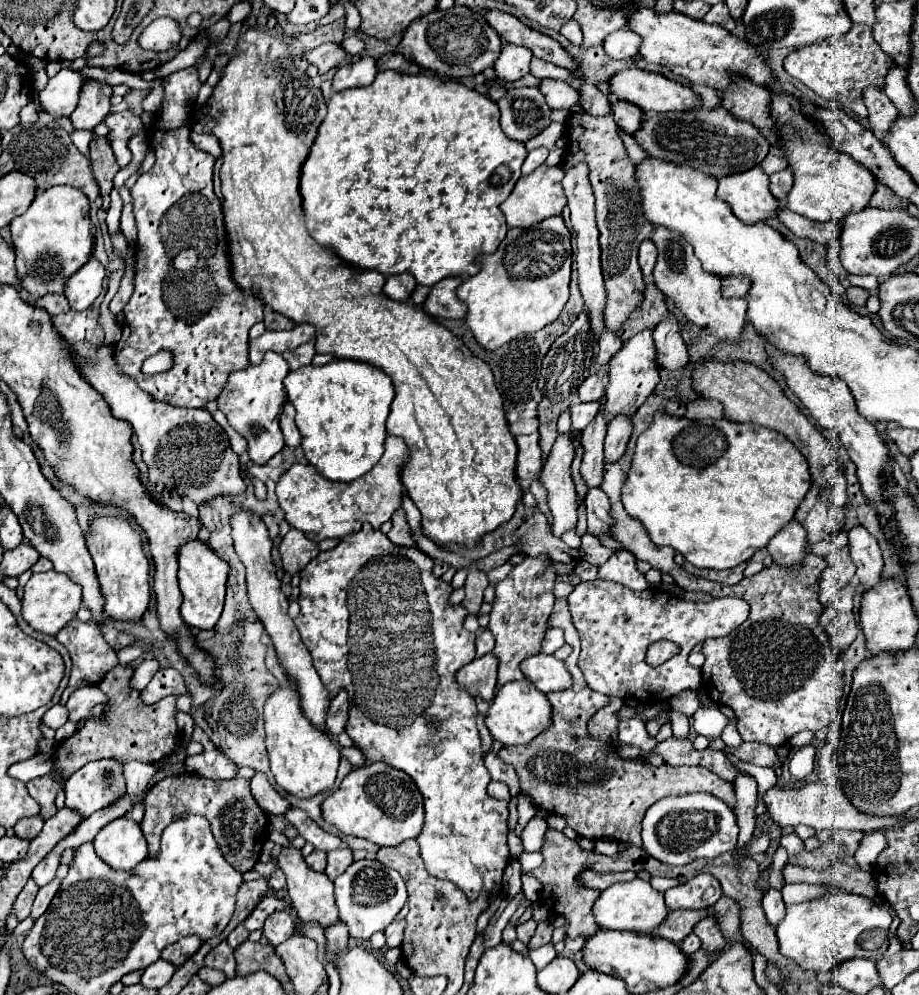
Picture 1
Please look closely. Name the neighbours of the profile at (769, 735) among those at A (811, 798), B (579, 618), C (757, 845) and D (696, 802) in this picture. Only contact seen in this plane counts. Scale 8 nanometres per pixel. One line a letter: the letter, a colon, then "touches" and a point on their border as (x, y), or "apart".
A: apart
B: touches (740, 624)
C: apart
D: apart

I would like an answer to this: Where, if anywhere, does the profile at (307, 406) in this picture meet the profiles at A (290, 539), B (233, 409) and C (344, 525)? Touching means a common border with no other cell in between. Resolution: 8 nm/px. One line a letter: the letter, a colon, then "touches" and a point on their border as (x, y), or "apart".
A: apart
B: touches (284, 386)
C: touches (358, 476)

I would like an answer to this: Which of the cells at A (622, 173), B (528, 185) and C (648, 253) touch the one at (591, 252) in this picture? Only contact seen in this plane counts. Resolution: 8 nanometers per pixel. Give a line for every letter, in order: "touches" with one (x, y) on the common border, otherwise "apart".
A: touches (598, 237)
B: touches (563, 189)
C: apart

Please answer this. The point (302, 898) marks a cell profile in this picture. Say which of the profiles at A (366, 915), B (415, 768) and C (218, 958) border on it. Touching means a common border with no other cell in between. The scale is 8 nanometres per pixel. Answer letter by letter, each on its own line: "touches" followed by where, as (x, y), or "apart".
A: touches (334, 899)
B: apart
C: apart

